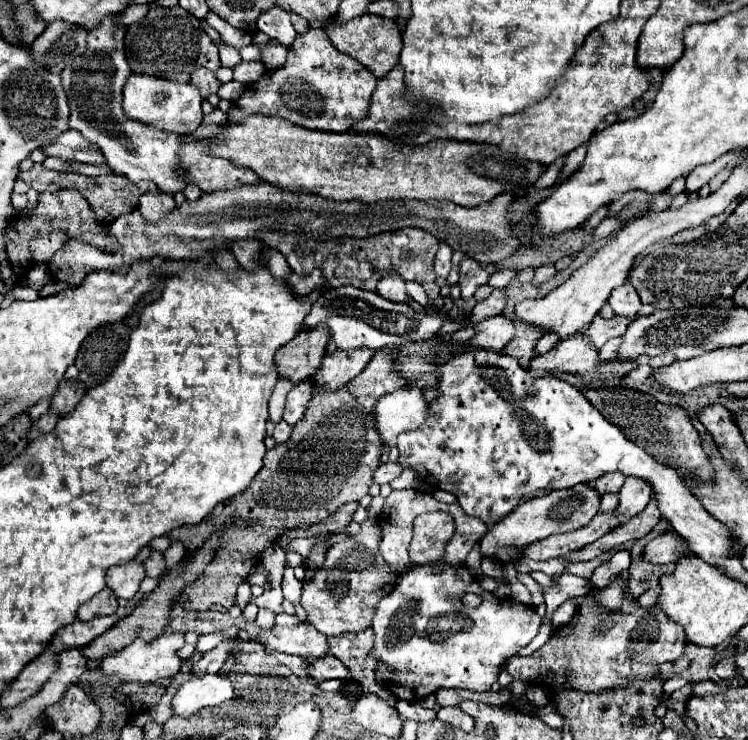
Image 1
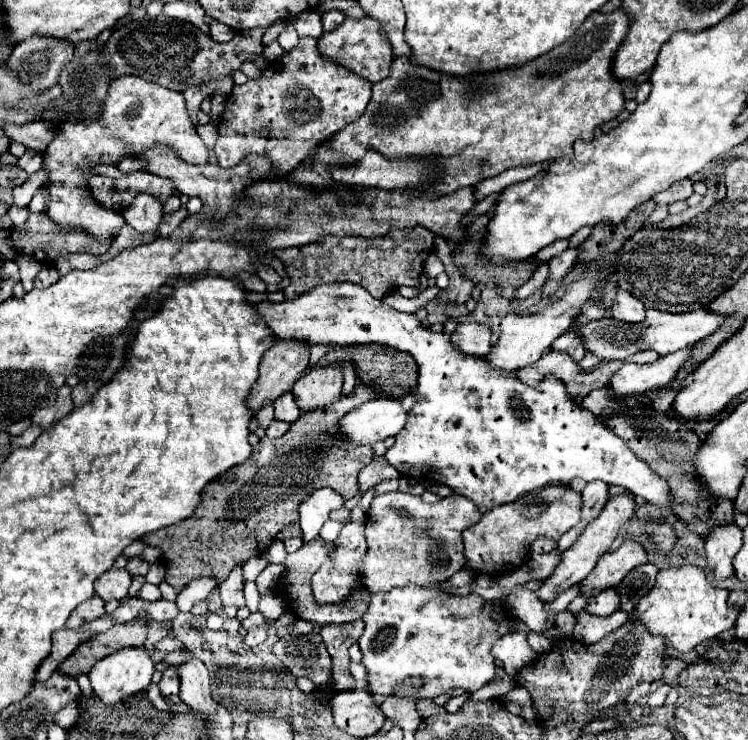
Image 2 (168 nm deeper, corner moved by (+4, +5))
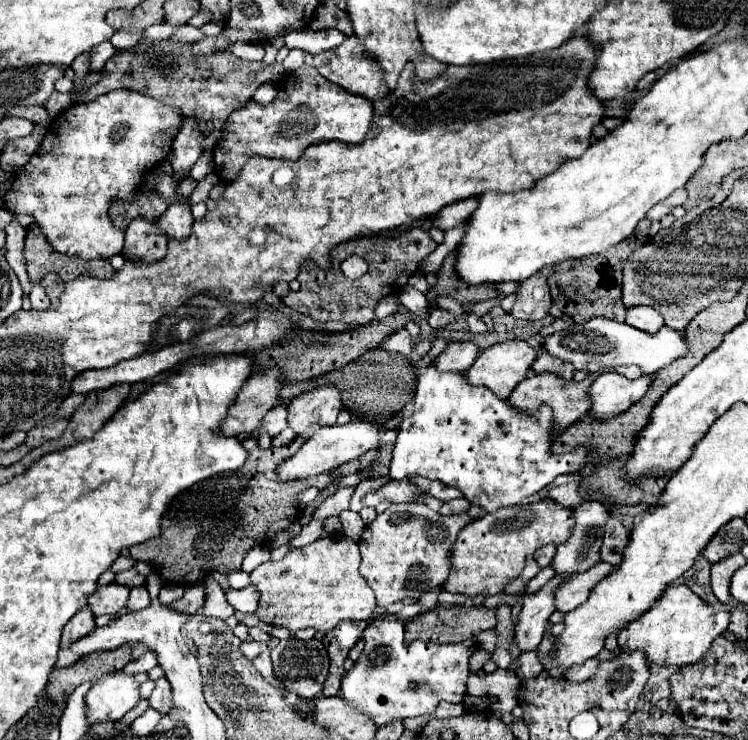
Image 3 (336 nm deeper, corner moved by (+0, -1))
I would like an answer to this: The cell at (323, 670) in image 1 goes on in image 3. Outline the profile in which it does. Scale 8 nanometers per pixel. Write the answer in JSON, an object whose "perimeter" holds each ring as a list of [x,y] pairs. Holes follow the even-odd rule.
{"perimeter":[[[295,637],[281,639],[273,649],[271,649],[271,659],[273,659],[273,669],[275,675],[283,681],[287,691],[295,691],[299,697],[313,699],[319,697],[323,691],[323,681],[329,671],[329,655],[325,651],[325,645],[317,639],[311,641],[301,641]]]}

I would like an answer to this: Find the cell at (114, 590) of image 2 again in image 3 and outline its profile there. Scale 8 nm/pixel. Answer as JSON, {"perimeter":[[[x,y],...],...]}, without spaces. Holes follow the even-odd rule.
{"perimeter":[[[109,583],[99,587],[89,597],[89,607],[95,615],[119,615],[125,611],[125,603],[129,599],[129,587],[119,583]]]}

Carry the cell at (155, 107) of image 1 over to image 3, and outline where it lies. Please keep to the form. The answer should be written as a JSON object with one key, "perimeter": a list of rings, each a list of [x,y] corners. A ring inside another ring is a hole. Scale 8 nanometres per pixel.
{"perimeter":[[[117,89],[101,95],[91,103],[71,105],[61,115],[57,115],[43,143],[25,165],[25,173],[23,167],[19,169],[17,181],[13,181],[13,191],[3,199],[3,205],[13,213],[17,209],[17,213],[31,215],[55,251],[77,255],[81,259],[109,259],[121,253],[125,243],[123,229],[111,225],[111,203],[115,199],[135,199],[141,177],[171,153],[171,145],[181,129],[183,119],[185,117],[181,111],[173,109],[171,105],[165,105],[159,99],[131,89]]]}

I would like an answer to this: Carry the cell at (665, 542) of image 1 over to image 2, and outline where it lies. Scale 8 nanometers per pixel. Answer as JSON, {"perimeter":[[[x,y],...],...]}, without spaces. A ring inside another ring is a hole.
{"perimeter":[[[625,541],[617,551],[605,553],[595,569],[579,583],[581,595],[597,595],[599,591],[621,583],[621,579],[635,567],[647,563],[645,549],[635,541]]]}

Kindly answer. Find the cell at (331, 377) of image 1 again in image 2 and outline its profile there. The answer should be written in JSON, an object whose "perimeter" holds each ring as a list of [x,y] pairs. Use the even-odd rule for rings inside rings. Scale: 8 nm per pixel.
{"perimeter":[[[339,365],[309,369],[293,385],[293,397],[301,411],[315,411],[331,405],[341,397],[343,369]]]}

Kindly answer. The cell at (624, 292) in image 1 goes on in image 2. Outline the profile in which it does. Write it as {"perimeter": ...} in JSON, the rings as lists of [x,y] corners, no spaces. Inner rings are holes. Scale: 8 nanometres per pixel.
{"perimeter":[[[619,289],[615,303],[611,307],[611,315],[625,323],[641,323],[645,319],[645,305],[639,299],[635,299],[631,293]]]}

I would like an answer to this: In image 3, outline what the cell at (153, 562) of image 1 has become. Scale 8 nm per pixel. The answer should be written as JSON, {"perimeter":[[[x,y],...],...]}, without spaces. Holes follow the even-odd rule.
{"perimeter":[[[127,569],[115,575],[115,583],[127,585],[127,587],[137,587],[137,585],[145,585],[145,577],[139,575],[137,569]]]}

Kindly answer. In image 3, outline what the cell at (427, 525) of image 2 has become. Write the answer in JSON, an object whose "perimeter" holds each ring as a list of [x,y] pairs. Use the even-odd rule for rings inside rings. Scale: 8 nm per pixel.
{"perimeter":[[[393,503],[367,525],[359,539],[361,567],[359,573],[375,591],[379,607],[387,607],[407,597],[421,597],[423,593],[441,587],[451,573],[451,547],[459,531],[469,525],[469,513],[439,515],[423,503]]]}

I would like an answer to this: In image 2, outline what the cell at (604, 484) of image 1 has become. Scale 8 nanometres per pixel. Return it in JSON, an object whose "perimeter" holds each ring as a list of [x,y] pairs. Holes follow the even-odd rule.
{"perimeter":[[[603,481],[587,483],[585,489],[581,491],[581,519],[587,523],[593,521],[605,507],[607,499],[609,499],[609,491]]]}

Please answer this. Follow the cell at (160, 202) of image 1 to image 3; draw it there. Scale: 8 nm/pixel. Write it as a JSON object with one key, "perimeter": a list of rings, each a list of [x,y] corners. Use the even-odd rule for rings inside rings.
{"perimeter":[[[137,217],[125,229],[125,247],[123,257],[131,261],[157,261],[167,253],[169,237],[157,227],[155,221],[147,221],[145,217]]]}

